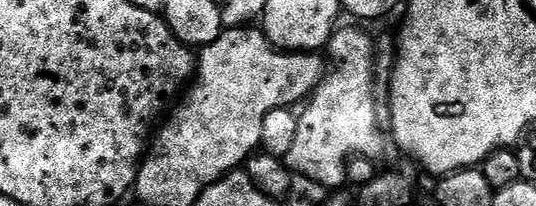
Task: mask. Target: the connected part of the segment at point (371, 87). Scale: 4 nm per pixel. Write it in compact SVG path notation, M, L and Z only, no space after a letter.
M336 27L331 33L331 60L318 88L308 99L305 110L298 115L296 139L285 162L299 173L325 187L335 190L347 180L347 163L353 155L379 160L387 148L388 137L381 132L375 96L376 41L359 28Z

